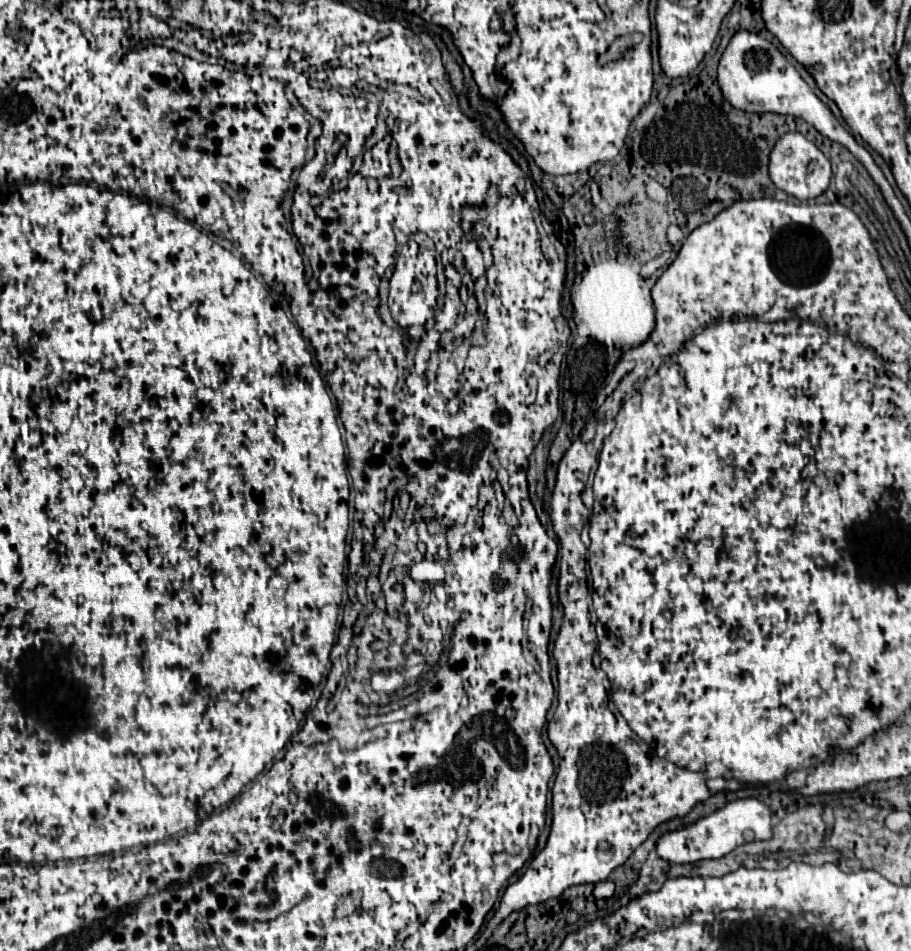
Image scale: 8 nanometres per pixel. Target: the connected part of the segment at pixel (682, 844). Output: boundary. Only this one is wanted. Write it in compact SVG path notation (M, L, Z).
M743 798L729 802L727 806L715 810L705 818L699 818L677 830L665 832L663 836L657 838L655 852L659 854L659 858L673 864L693 864L703 858L721 858L745 842L769 840L769 838L771 838L771 810L757 798Z

